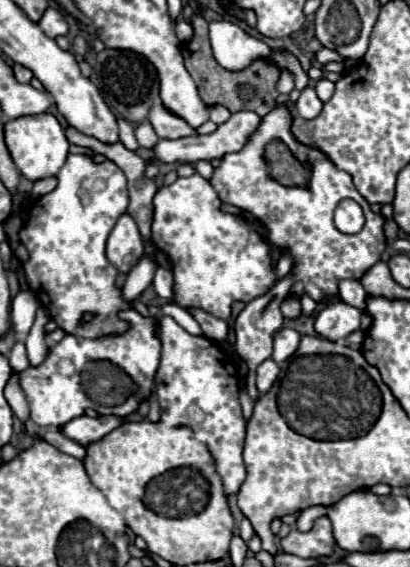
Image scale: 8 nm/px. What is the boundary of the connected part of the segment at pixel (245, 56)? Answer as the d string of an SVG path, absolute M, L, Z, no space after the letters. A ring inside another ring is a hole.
M229 20L211 22L209 38L215 60L227 70L243 70L247 68L247 64L259 58L271 58L273 54L273 50L265 42L249 36Z

